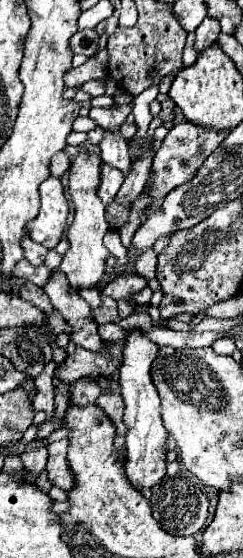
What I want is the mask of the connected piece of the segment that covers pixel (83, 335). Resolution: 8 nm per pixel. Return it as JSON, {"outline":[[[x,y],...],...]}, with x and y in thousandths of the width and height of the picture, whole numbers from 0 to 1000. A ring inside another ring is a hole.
{"outline":[[[222,487],[181,523],[198,527],[214,548],[255,563],[272,581],[296,588],[288,613],[379,631],[436,631],[436,613],[403,599],[403,581],[387,581],[362,541],[329,534],[329,527],[305,530],[305,523],[272,516],[272,498],[255,495],[255,487]]]}

